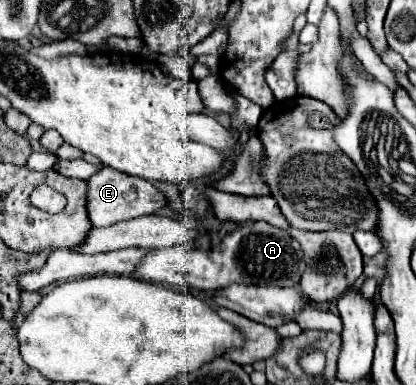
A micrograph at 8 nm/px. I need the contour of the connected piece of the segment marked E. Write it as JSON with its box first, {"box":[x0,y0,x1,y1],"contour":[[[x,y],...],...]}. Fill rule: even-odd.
{"box":[86,166,166,226],"contour":[[[104,166],[94,176],[86,180],[86,210],[92,226],[110,226],[122,220],[132,220],[144,214],[154,214],[158,208],[166,206],[166,198],[160,190],[156,190],[150,182],[142,178],[134,178],[128,174],[122,174],[114,168]]]}

